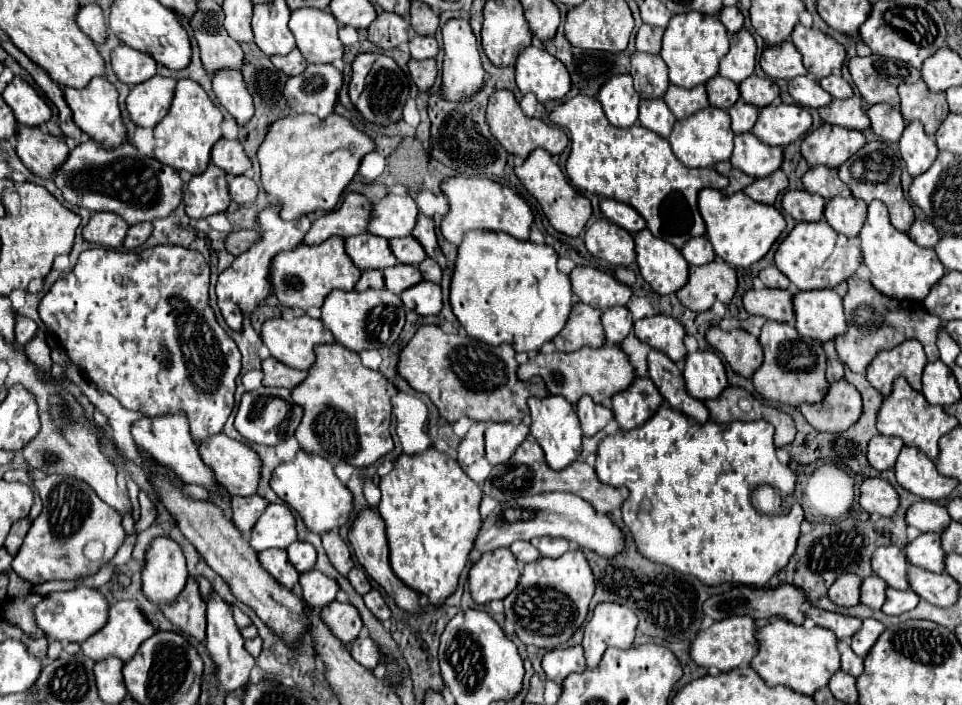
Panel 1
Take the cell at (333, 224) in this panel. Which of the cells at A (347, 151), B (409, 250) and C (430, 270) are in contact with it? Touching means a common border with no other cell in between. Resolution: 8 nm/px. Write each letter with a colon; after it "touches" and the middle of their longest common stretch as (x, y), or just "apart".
A: touches (336, 205)
B: apart
C: apart

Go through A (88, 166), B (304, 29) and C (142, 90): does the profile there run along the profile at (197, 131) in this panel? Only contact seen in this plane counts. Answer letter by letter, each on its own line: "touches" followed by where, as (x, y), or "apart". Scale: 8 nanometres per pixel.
A: touches (167, 164)
B: apart
C: touches (170, 104)

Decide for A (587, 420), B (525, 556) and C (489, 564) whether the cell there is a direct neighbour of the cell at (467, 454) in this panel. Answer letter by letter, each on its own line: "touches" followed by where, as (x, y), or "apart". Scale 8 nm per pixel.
A: apart
B: apart
C: apart

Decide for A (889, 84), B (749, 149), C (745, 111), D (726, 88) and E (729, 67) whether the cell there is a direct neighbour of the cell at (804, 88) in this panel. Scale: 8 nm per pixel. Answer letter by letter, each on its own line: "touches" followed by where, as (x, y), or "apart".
A: apart
B: apart
C: apart
D: apart
E: apart

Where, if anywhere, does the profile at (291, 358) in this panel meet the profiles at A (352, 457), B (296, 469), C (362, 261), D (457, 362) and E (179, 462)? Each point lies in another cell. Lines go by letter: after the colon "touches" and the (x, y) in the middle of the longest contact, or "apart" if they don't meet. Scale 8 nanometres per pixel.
A: touches (314, 353)
B: apart
C: apart
D: apart
E: apart

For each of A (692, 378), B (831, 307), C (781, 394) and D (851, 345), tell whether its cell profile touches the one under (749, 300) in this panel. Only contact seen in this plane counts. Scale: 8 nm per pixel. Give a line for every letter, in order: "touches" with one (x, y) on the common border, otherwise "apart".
A: apart
B: touches (793, 308)
C: touches (781, 322)
D: apart

